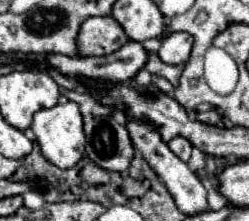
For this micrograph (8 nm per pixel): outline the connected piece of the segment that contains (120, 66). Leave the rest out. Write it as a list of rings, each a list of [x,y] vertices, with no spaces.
[[[130,40],[120,50],[100,58],[76,58],[76,56],[72,58],[62,54],[28,54],[22,58],[46,60],[60,74],[66,76],[86,76],[86,78],[102,78],[108,82],[122,82],[134,78],[138,70],[144,68],[144,64],[148,62],[148,50],[140,42]]]

